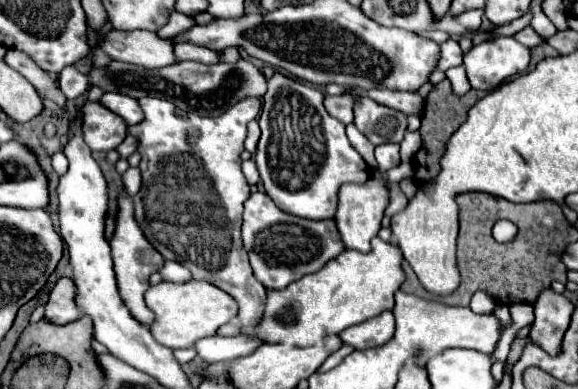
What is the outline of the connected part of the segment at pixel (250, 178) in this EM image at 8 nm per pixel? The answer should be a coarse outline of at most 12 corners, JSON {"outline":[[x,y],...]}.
{"outline":[[253,159],[243,161],[243,175],[249,185],[259,183]]}

